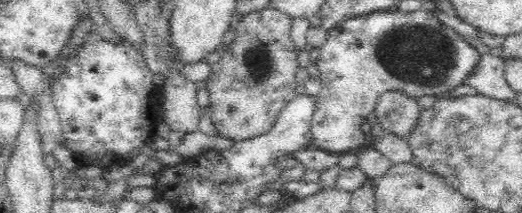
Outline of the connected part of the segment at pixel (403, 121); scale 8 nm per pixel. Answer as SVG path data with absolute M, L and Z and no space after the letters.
M388 90L380 94L375 107L384 131L404 137L415 128L421 114L417 98L402 90Z

